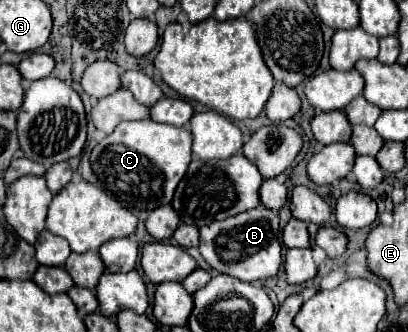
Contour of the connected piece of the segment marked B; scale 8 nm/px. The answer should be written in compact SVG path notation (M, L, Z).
M258 205L250 211L238 213L224 221L214 221L200 229L200 255L204 261L226 275L232 275L244 283L274 277L282 265L282 241L280 241L278 211Z

